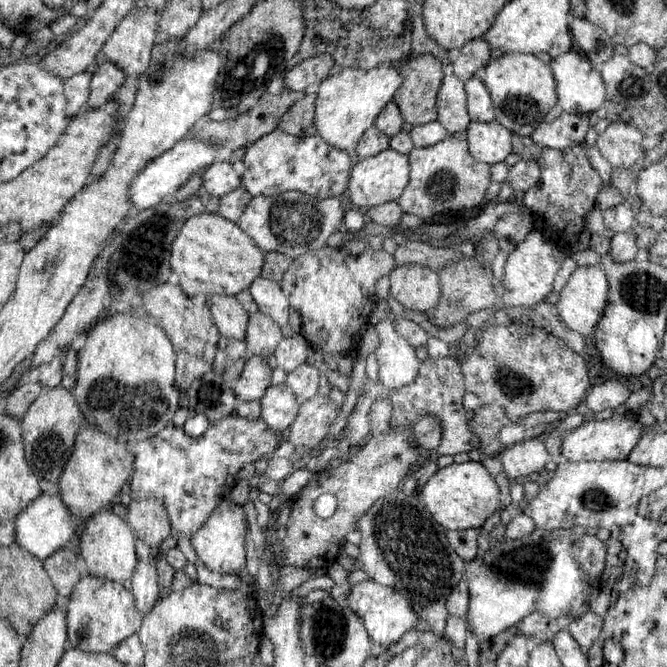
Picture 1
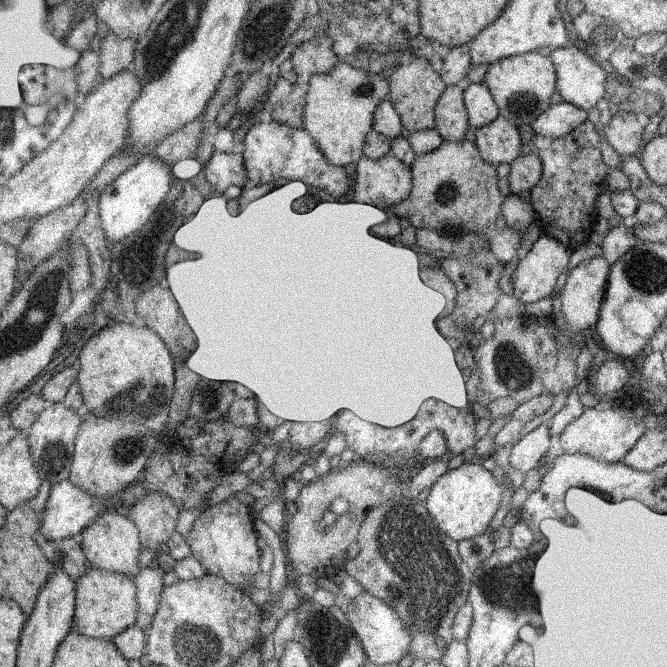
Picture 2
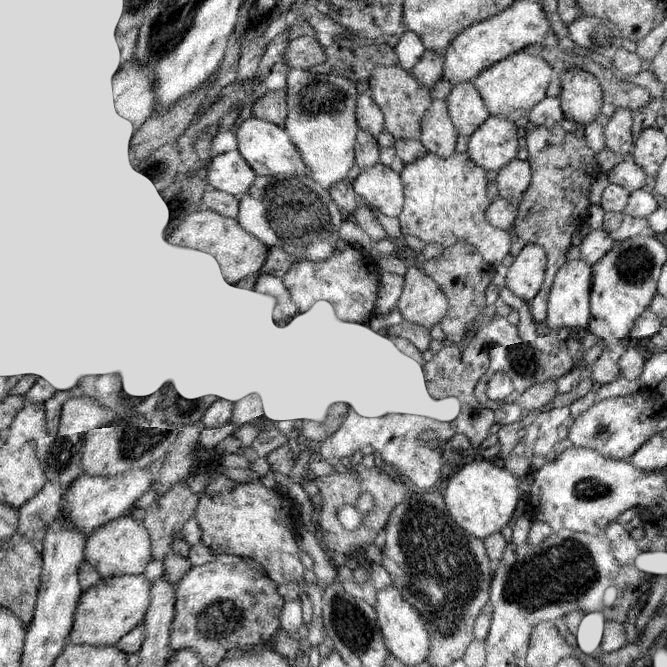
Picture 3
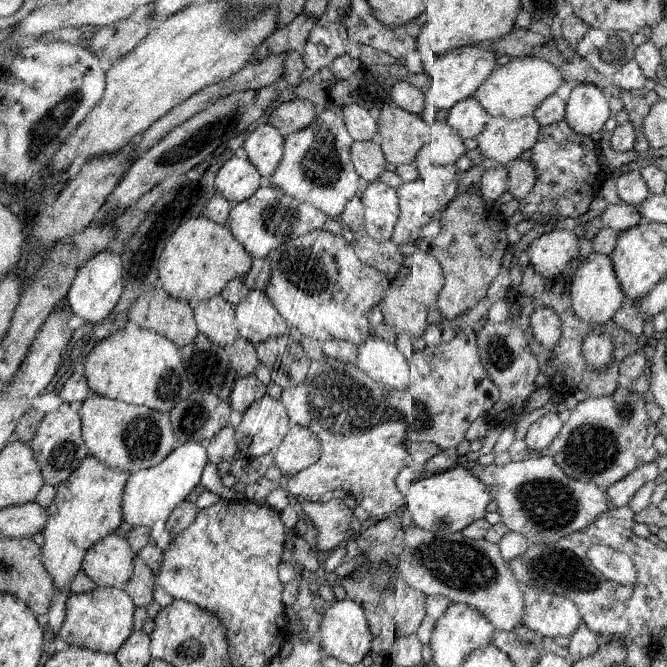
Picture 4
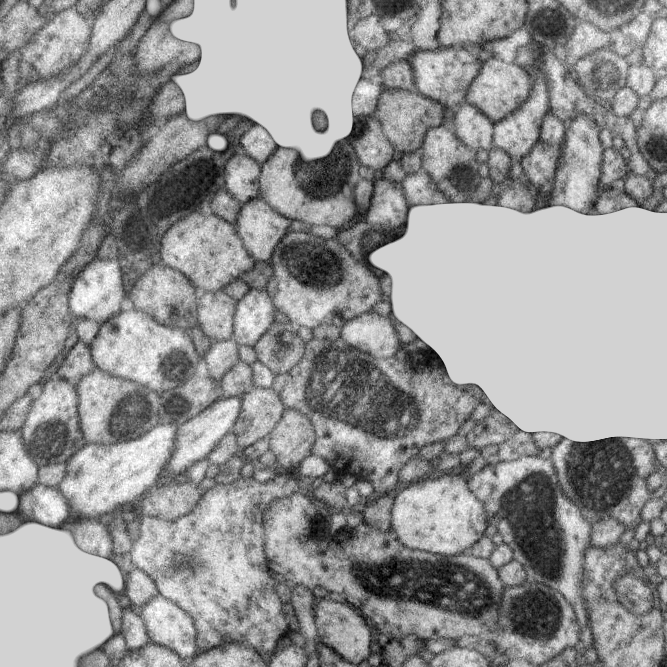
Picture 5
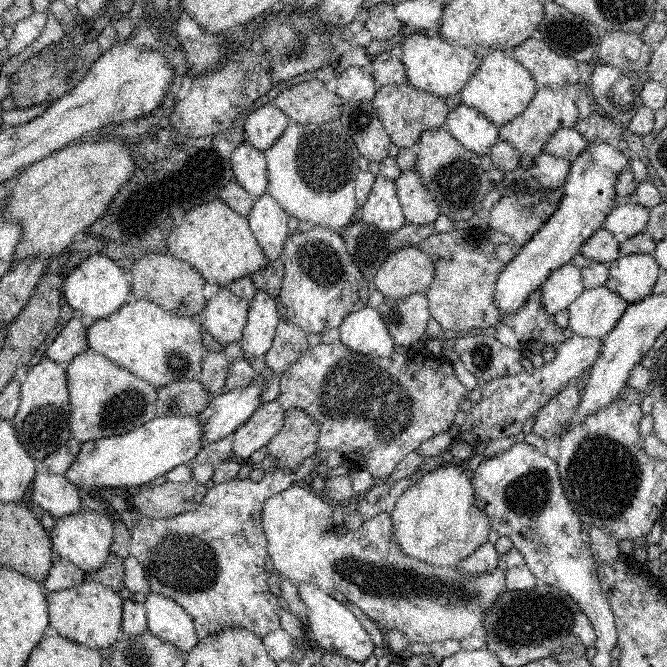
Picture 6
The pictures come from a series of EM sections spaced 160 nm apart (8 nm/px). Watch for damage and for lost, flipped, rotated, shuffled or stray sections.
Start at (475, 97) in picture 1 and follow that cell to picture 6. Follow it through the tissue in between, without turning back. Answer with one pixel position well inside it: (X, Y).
(470, 128)

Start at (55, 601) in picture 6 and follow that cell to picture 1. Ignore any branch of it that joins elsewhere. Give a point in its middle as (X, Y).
(101, 616)

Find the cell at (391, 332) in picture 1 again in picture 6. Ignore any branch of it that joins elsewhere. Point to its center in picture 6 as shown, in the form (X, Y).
(365, 331)

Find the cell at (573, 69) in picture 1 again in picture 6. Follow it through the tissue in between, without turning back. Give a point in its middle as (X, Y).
(590, 194)

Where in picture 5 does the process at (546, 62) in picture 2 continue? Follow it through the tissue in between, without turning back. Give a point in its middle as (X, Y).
(503, 88)

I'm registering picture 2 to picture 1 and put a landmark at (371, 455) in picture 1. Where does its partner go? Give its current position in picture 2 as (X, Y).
(378, 457)

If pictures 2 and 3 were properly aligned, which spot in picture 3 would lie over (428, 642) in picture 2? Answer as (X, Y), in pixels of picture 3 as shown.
(455, 642)

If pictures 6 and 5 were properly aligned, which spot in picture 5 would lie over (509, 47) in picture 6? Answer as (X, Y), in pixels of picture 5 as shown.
(500, 45)

